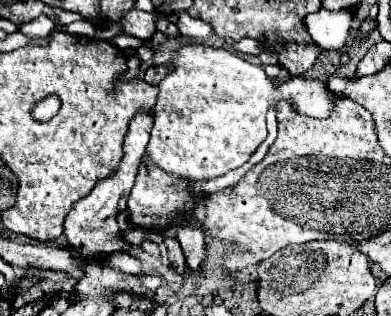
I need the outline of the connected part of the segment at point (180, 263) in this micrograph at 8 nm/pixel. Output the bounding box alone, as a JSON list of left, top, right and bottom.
[164,235,186,273]

